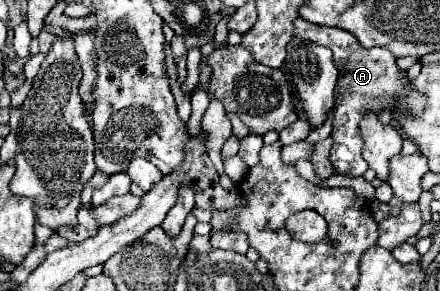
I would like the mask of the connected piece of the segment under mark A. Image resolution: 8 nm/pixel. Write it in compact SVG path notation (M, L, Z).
M298 17L294 21L294 37L300 37L304 41L324 45L332 51L332 61L340 71L338 77L338 87L336 87L336 105L334 105L334 119L332 119L332 151L330 151L330 163L334 167L334 173L338 175L350 175L350 177L360 177L366 169L368 163L362 159L362 137L358 133L358 123L360 117L368 111L380 113L382 109L392 109L396 115L398 111L404 113L420 113L424 109L424 97L418 93L412 93L408 89L410 81L398 79L398 65L394 61L394 55L388 53L388 49L364 49L354 35L348 31L336 29L336 27L324 27L324 25L314 25L310 21L304 21Z

